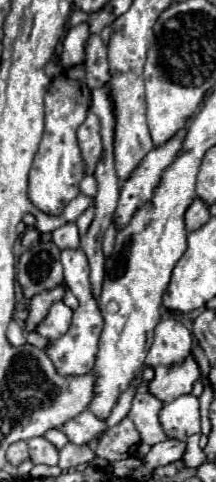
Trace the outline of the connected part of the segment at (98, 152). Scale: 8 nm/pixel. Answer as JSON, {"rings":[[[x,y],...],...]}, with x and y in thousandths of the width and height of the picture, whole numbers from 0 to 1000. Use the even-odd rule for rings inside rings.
{"rings":[[[417,230],[389,255],[361,263],[361,301],[380,330],[398,338],[398,363],[426,363],[454,330],[472,326],[472,288],[463,288],[463,247]]]}

